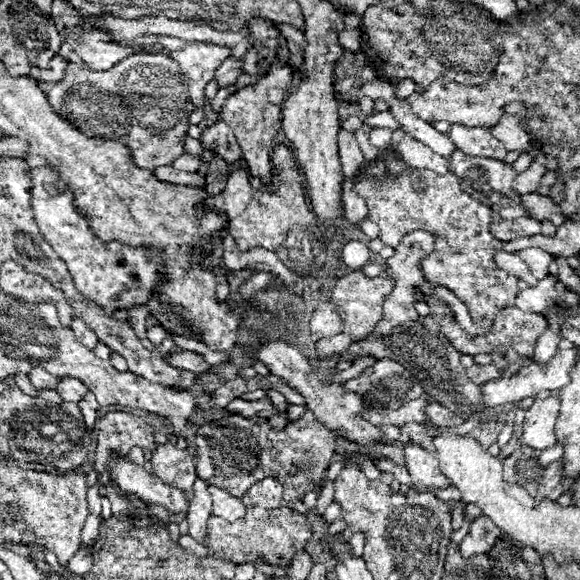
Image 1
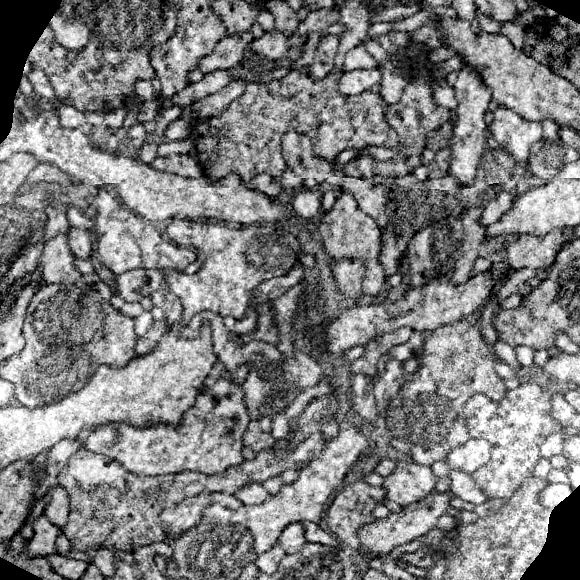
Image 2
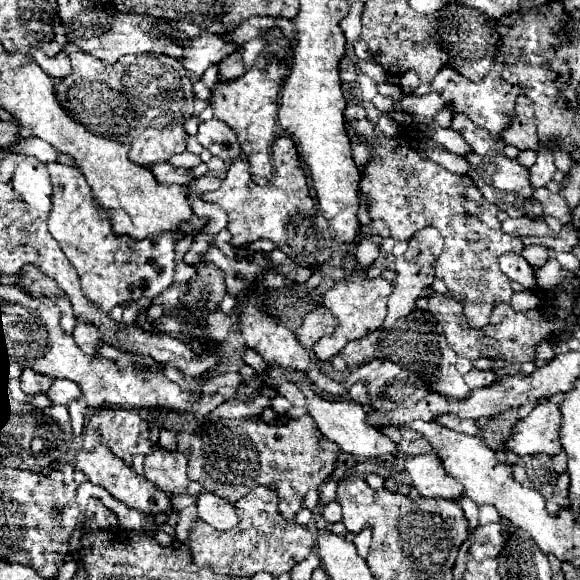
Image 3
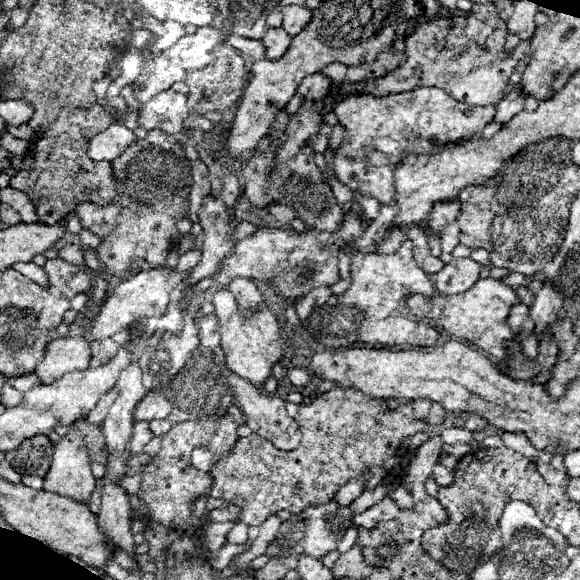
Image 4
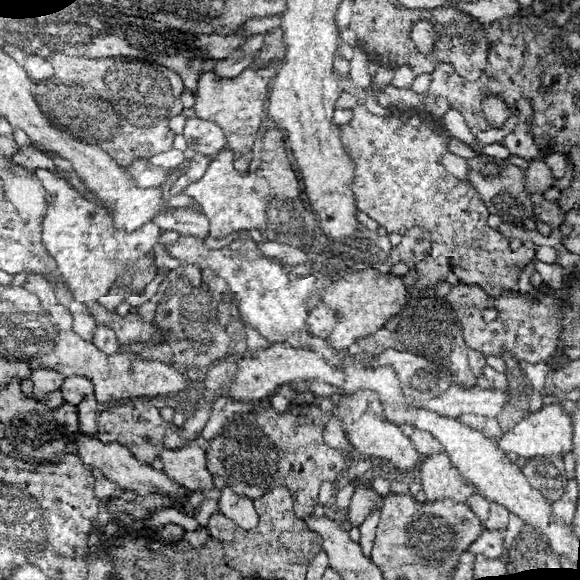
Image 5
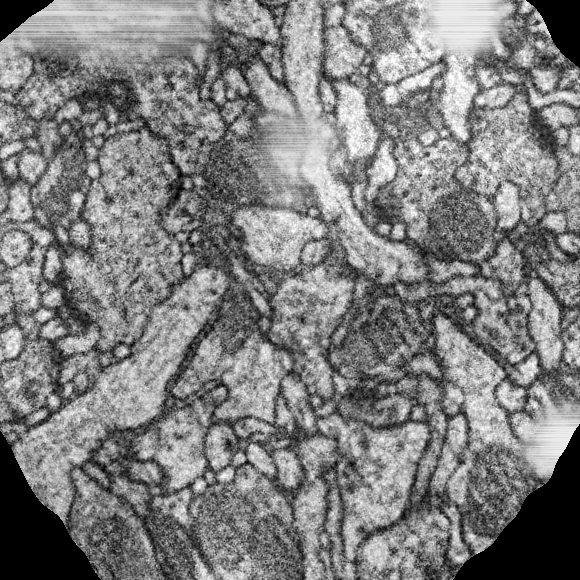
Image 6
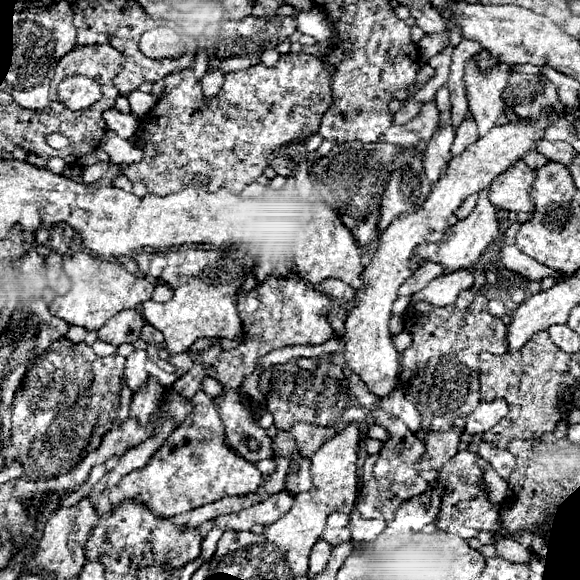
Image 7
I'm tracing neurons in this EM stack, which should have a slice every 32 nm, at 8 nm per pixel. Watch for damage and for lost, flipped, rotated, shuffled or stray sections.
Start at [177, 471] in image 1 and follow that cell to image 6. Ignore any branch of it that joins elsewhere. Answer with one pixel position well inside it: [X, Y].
[506, 264]

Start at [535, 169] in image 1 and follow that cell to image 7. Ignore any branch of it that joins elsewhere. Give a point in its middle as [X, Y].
[237, 3]

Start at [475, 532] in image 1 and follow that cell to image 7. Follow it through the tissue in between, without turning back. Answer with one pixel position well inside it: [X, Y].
[579, 167]

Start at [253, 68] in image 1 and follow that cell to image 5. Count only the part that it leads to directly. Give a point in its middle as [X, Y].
[256, 44]

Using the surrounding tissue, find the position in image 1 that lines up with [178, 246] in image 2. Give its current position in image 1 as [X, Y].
[270, 161]

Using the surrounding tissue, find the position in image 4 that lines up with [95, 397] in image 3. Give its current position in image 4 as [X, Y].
[259, 70]

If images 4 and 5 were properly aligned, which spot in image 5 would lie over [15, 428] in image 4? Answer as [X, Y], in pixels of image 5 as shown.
[526, 501]

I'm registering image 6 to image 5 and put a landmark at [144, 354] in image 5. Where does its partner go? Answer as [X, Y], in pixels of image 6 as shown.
[441, 363]

